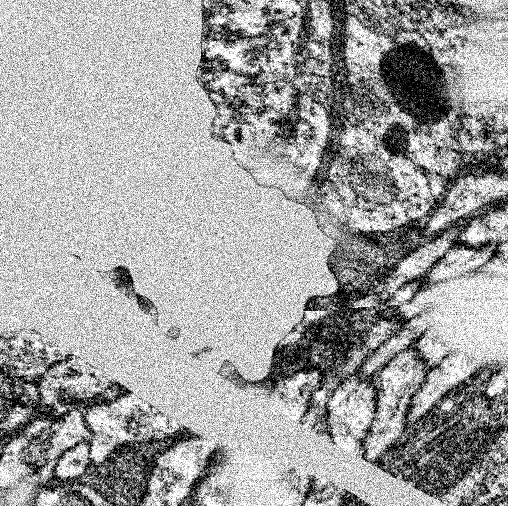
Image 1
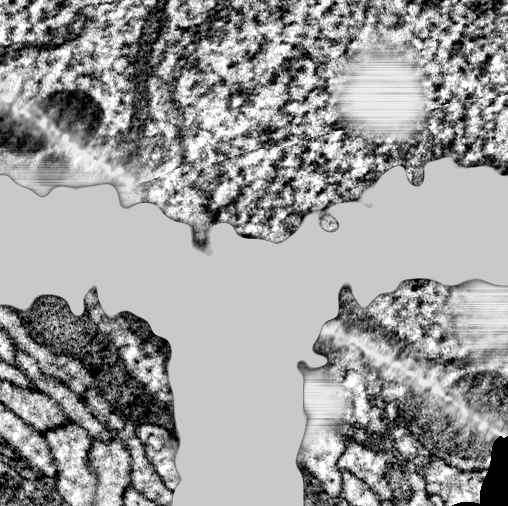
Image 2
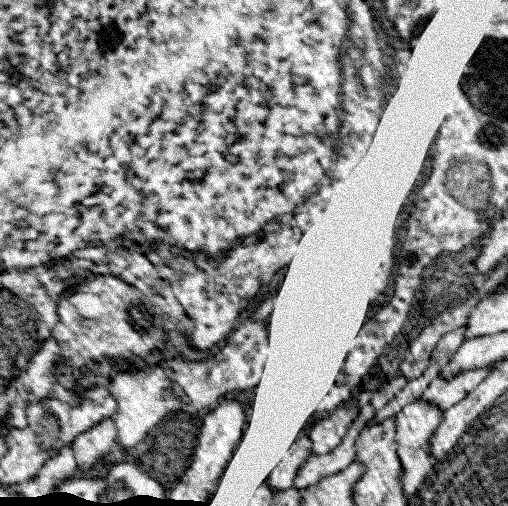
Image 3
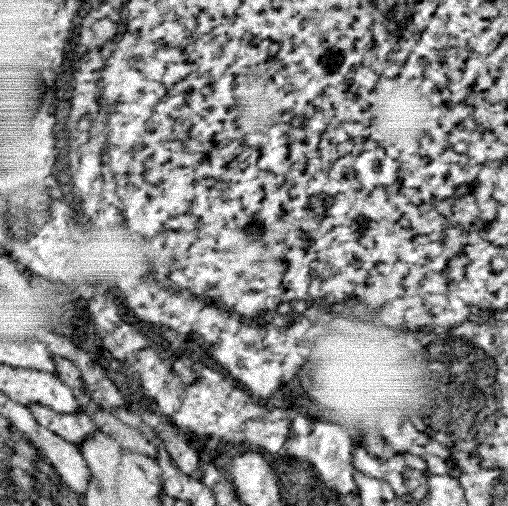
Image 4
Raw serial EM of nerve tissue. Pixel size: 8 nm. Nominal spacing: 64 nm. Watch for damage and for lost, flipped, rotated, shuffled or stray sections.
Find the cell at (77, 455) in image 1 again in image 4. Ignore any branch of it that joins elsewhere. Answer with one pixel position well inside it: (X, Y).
(376, 498)

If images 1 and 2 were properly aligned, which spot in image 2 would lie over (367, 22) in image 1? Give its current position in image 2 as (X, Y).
(114, 77)

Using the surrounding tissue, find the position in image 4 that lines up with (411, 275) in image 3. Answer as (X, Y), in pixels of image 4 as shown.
(98, 295)

